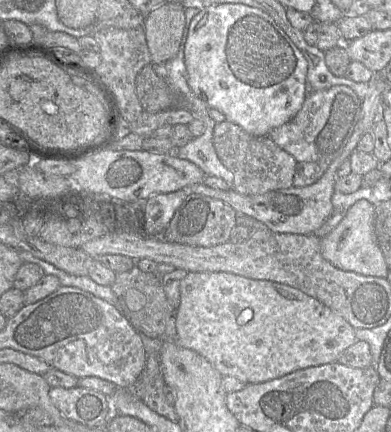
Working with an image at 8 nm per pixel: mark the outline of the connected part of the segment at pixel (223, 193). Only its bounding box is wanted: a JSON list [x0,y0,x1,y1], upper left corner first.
[182,127,364,234]

